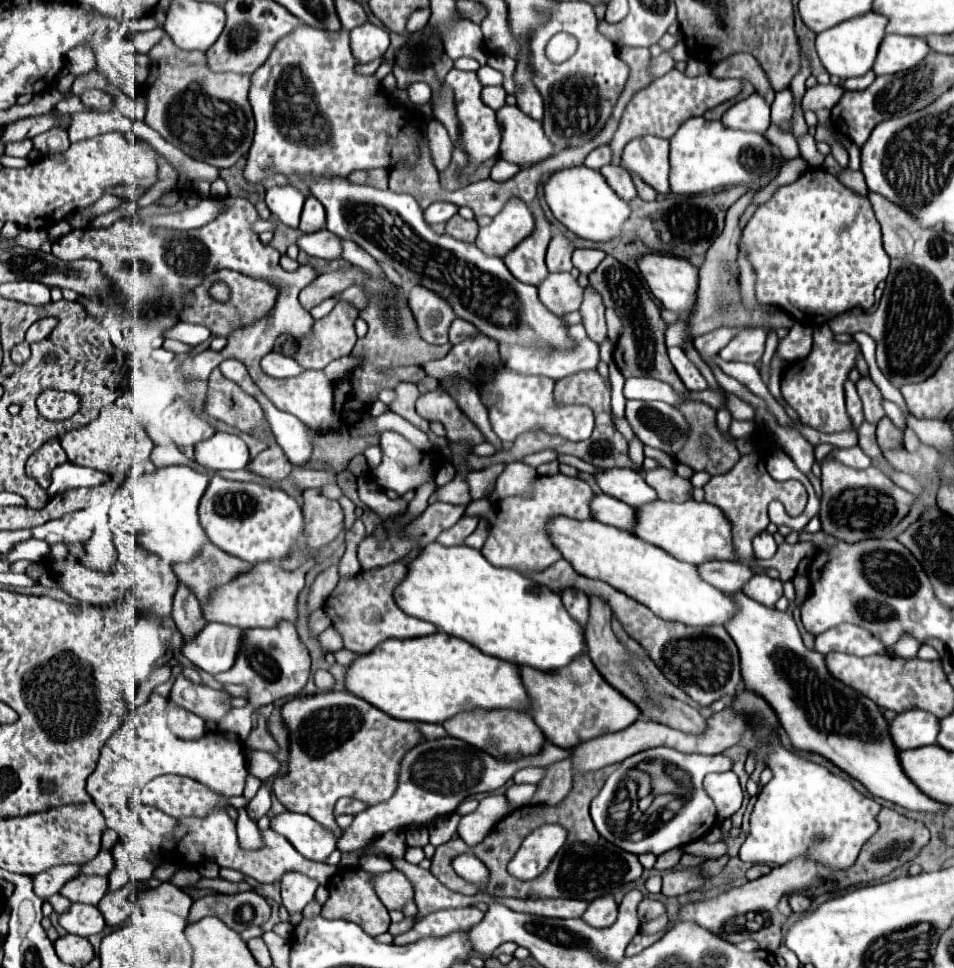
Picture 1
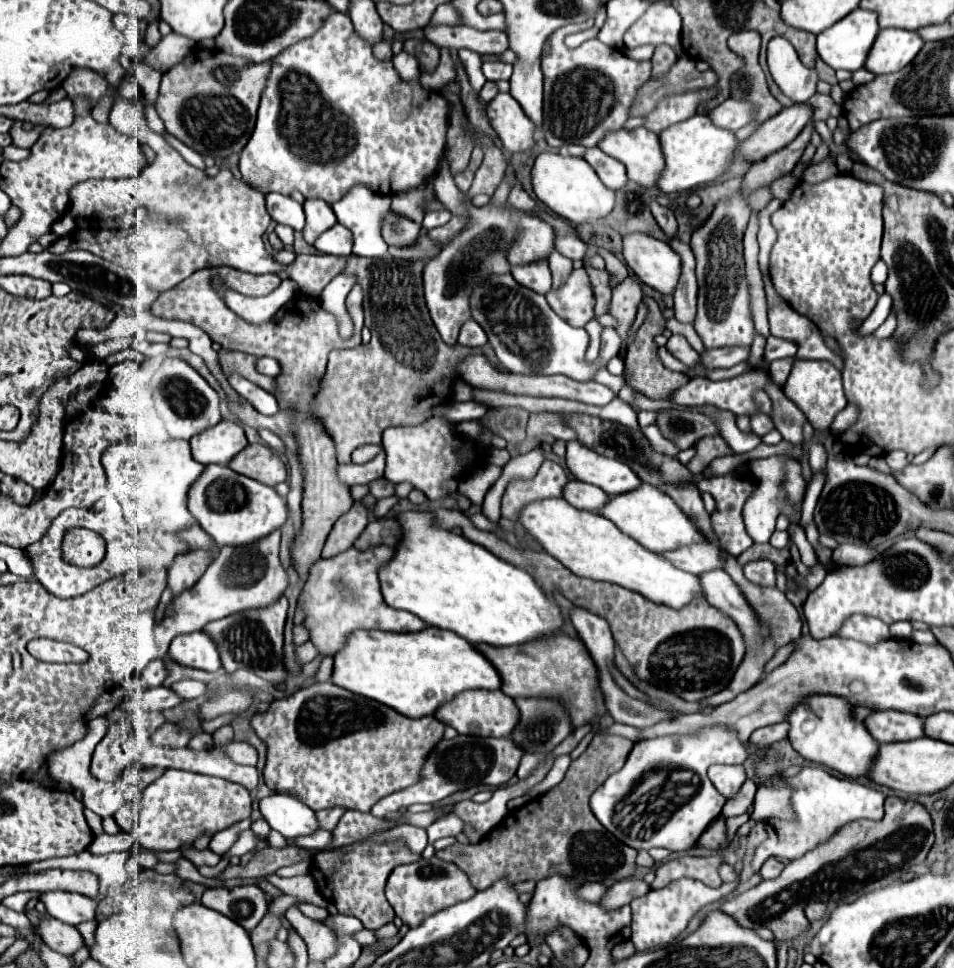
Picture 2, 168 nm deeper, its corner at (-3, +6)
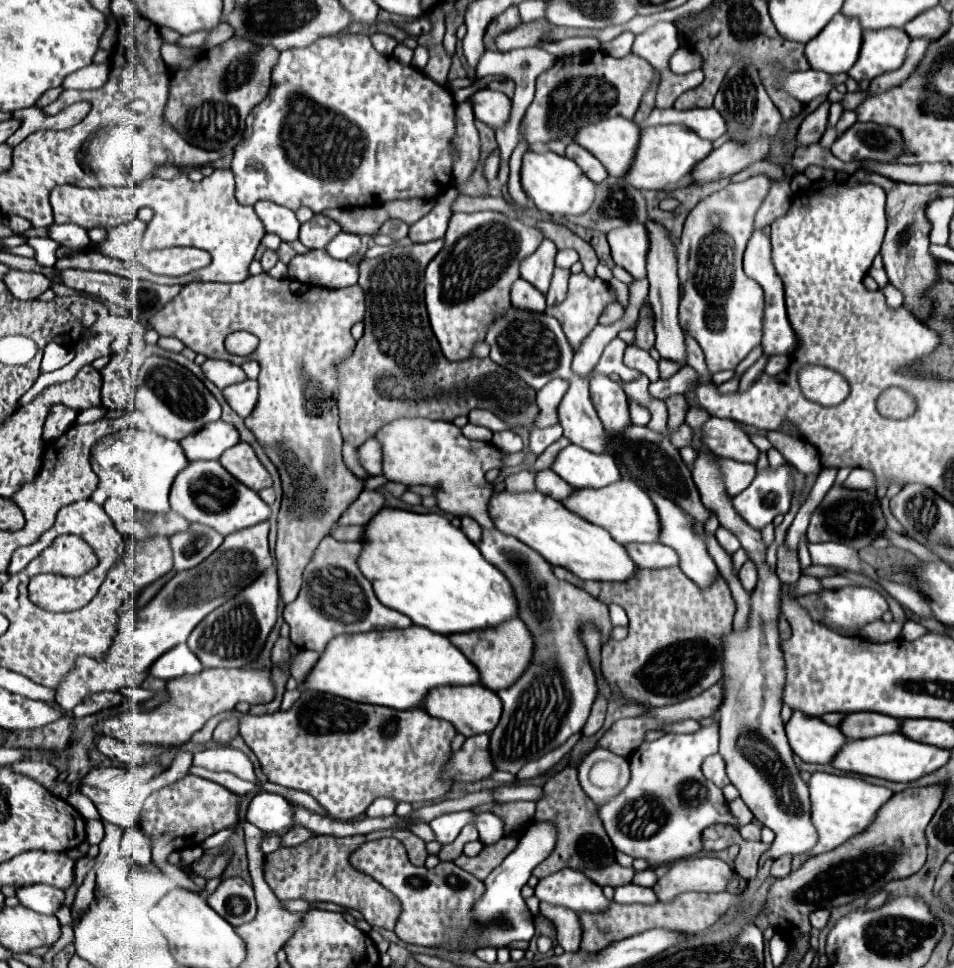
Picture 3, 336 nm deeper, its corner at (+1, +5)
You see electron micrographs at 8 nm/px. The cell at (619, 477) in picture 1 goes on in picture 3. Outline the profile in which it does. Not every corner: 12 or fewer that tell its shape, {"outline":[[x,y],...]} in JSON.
{"outline":[[574,444],[550,470],[574,488],[602,488],[620,480],[610,454]]}

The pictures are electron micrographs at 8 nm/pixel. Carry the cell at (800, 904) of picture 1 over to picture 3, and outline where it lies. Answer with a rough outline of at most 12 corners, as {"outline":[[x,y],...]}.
{"outline":[[818,908],[810,914],[812,927],[823,929],[830,918],[826,908]]}

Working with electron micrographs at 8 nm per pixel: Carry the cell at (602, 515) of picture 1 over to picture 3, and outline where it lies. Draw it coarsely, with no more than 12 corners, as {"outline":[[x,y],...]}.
{"outline":[[552,470],[536,472],[536,490],[554,500],[572,494],[572,486]]}

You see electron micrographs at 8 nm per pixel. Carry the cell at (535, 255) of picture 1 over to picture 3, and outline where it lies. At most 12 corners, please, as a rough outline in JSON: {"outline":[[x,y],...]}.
{"outline":[[526,280],[512,286],[512,306],[544,312],[546,298]]}

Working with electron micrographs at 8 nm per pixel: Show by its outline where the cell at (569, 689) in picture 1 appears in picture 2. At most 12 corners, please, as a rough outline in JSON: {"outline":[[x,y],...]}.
{"outline":[[578,637],[478,645],[512,697],[556,699],[574,727],[602,719],[598,669]]}

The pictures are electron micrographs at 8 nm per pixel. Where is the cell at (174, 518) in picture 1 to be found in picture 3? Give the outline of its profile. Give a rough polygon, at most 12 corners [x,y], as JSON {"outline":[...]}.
{"outline":[[128,428],[90,464],[110,496],[170,510],[188,460],[176,440]]}

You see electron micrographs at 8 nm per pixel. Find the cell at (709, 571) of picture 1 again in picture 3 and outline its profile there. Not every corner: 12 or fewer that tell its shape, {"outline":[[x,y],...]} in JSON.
{"outline":[[626,544],[640,568],[668,568],[678,554],[664,544]]}

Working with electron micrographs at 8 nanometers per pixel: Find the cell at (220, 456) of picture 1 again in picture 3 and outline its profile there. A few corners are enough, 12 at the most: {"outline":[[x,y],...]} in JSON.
{"outline":[[222,420],[186,436],[188,460],[218,460],[240,442],[238,430]]}

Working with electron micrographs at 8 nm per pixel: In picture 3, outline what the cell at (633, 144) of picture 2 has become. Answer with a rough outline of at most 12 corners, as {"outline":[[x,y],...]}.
{"outline":[[622,116],[580,128],[588,148],[610,176],[628,172],[640,128]]}

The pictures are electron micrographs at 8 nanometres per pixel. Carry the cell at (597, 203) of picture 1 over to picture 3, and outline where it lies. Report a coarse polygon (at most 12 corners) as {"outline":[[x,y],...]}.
{"outline":[[526,152],[520,182],[538,210],[584,214],[596,184],[572,160]]}

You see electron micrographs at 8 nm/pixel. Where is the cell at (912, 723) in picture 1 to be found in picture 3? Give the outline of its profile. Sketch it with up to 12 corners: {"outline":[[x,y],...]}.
{"outline":[[876,712],[846,714],[848,740],[898,732],[900,720]]}

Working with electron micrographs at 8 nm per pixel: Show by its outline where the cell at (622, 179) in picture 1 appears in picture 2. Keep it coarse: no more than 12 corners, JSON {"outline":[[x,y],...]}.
{"outline":[[598,147],[584,159],[606,187],[616,191],[628,183],[626,167]]}

